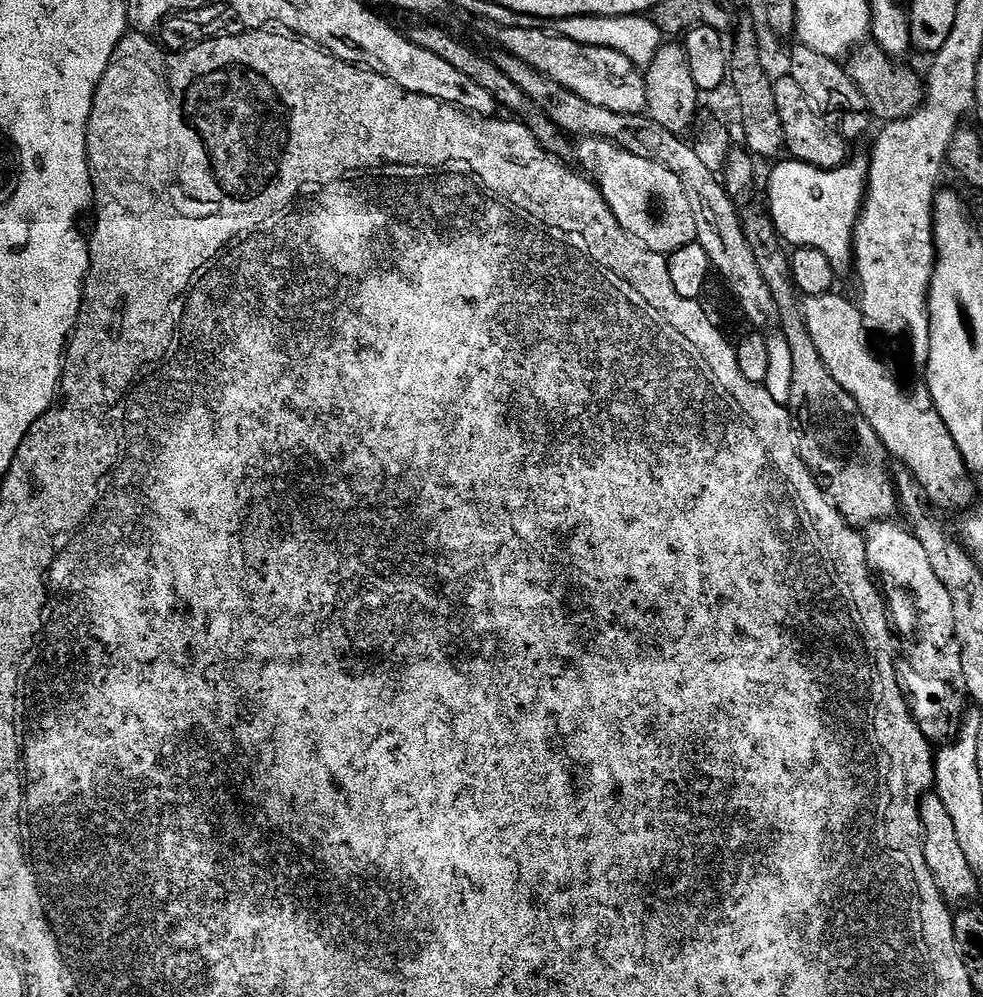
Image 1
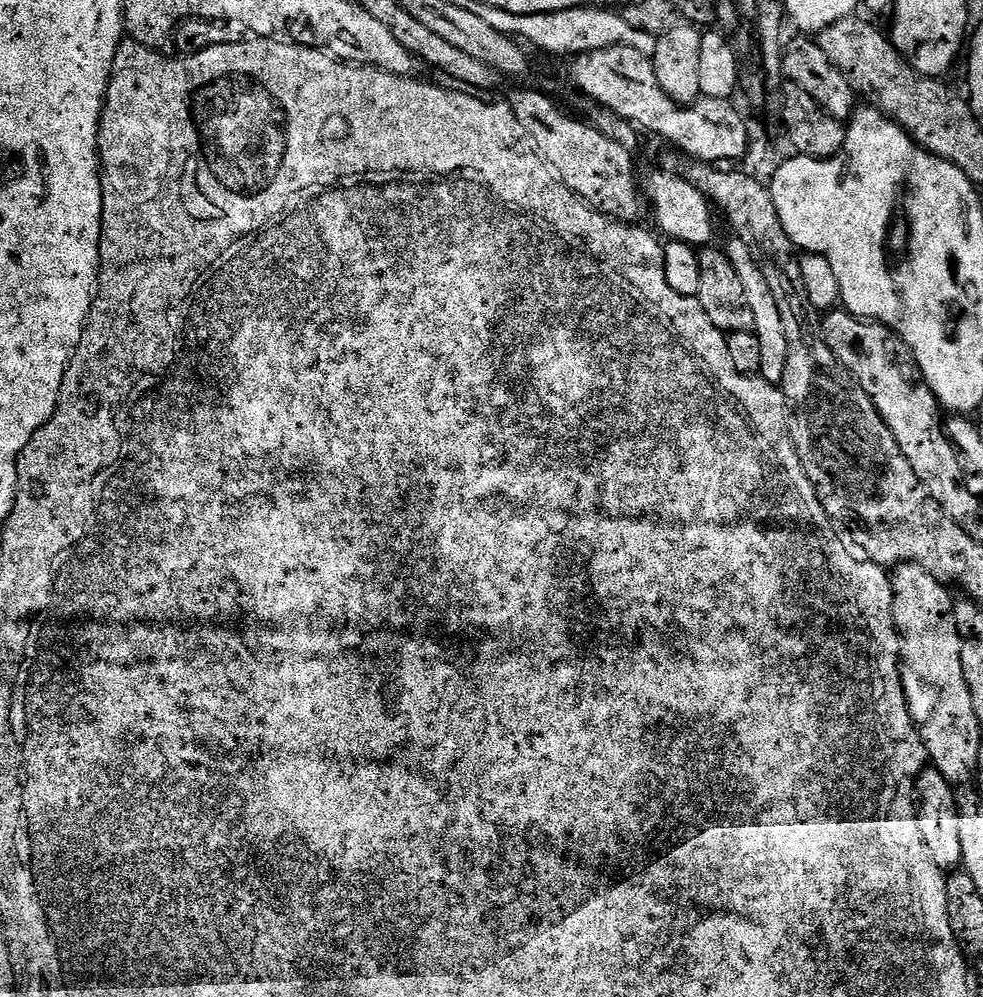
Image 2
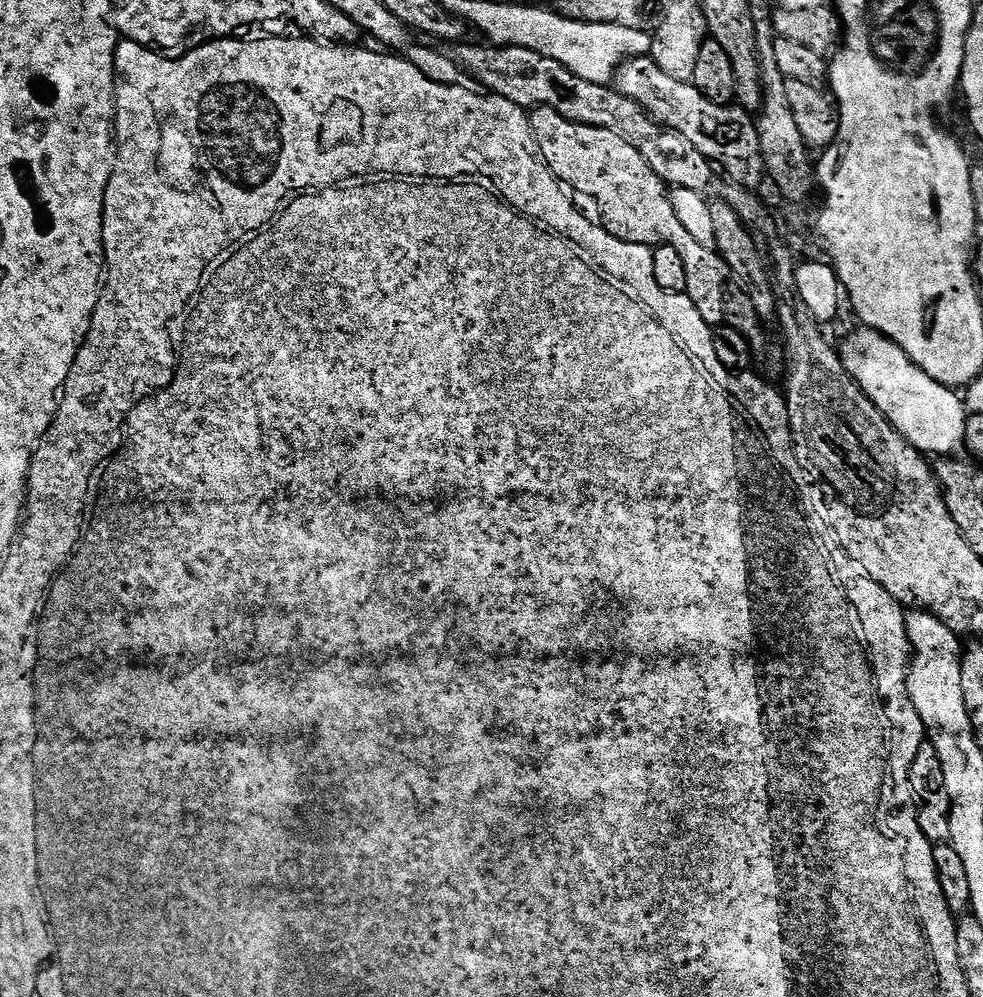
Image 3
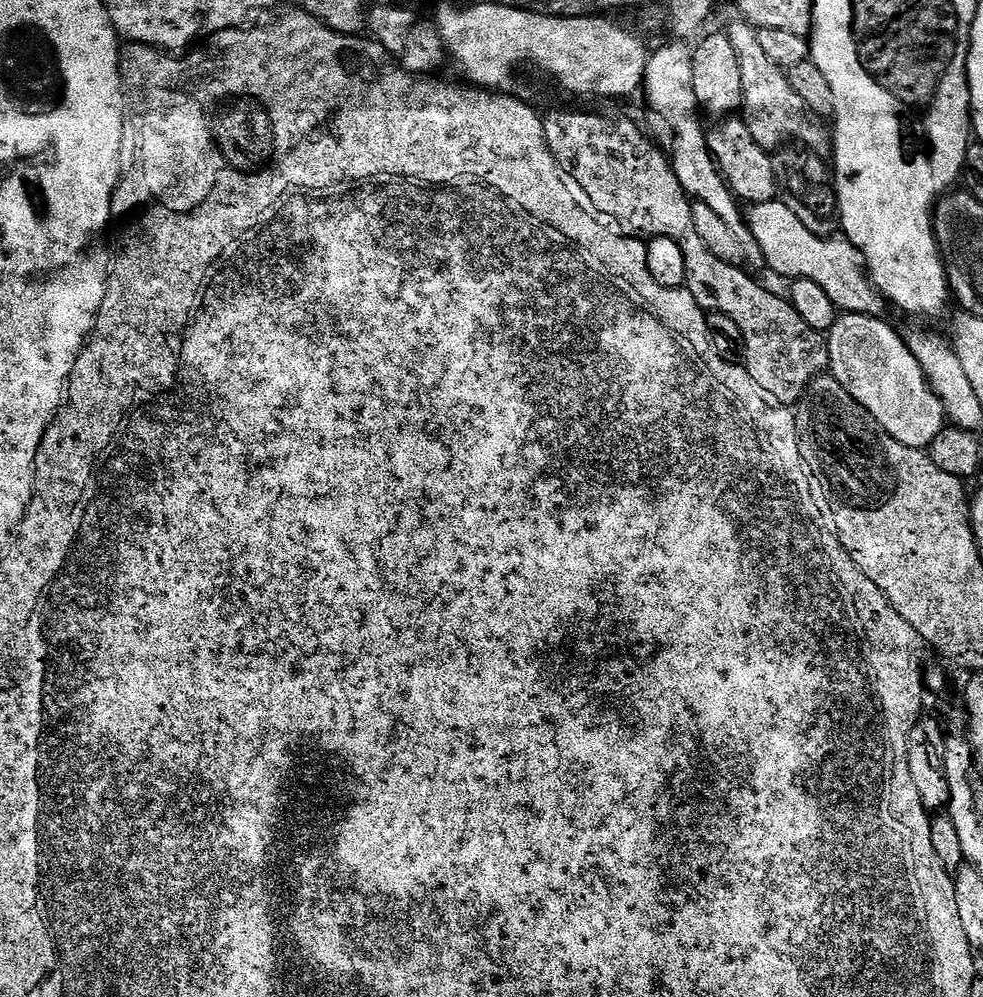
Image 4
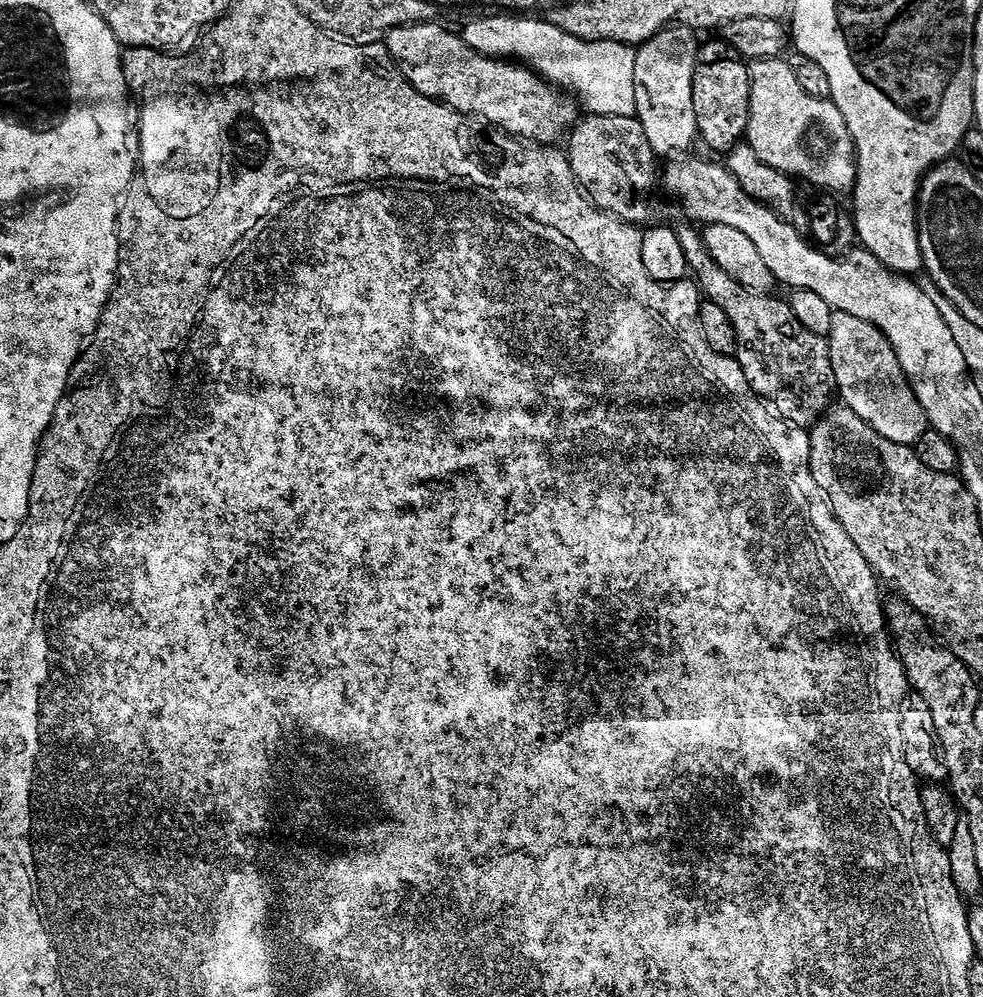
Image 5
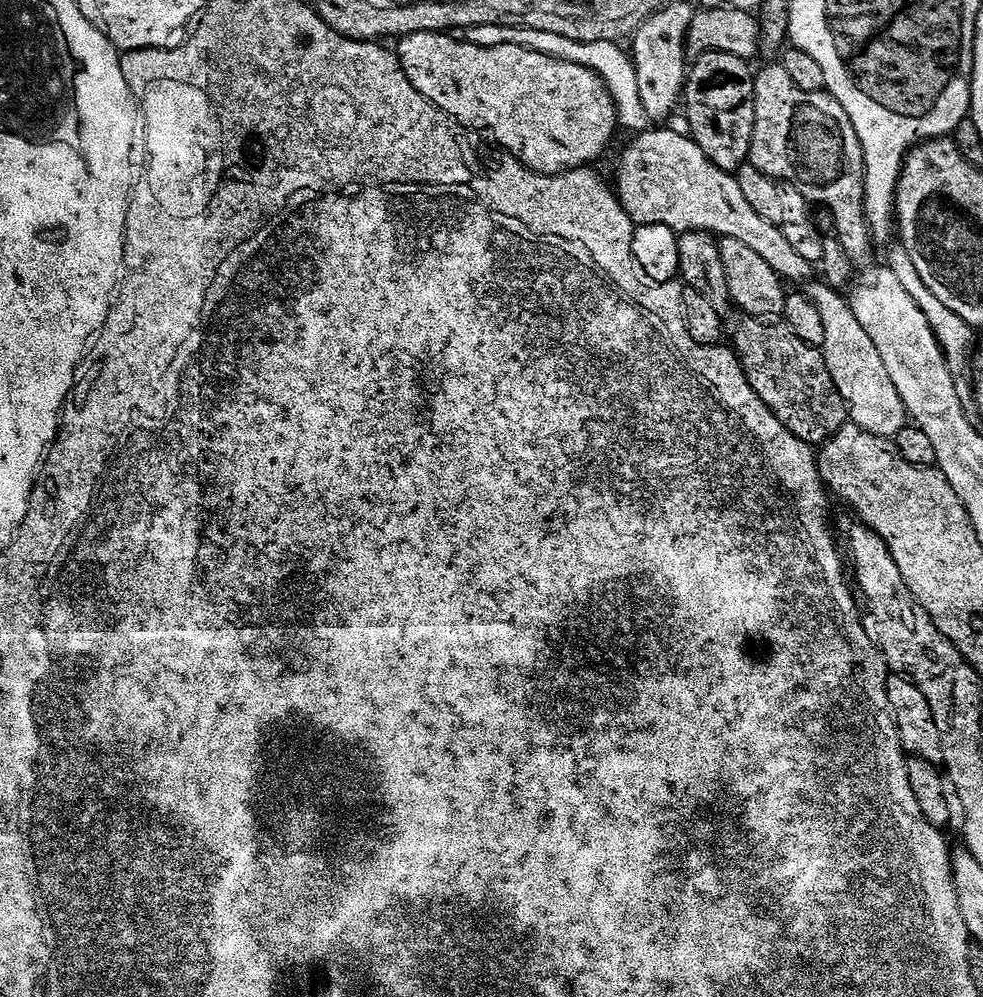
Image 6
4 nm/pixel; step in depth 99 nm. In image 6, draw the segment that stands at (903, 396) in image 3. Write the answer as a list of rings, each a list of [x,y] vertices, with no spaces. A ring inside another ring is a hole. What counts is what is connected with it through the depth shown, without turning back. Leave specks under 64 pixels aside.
[[[827,282],[819,283],[810,289],[810,295],[818,306],[818,314],[822,314],[822,323],[826,325],[826,342],[822,351],[830,378],[834,378],[834,386],[838,386],[838,392],[848,404],[851,423],[861,432],[894,438],[910,424],[898,386],[894,386],[894,378],[890,378],[886,362],[882,362],[882,354],[878,354],[878,346],[874,346],[862,322],[858,322],[851,303]]]

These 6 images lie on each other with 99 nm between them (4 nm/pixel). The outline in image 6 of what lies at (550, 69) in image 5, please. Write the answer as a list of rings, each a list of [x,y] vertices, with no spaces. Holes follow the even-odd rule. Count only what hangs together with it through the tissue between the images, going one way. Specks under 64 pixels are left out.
[[[474,26],[467,29],[467,43],[474,46],[502,46],[513,44],[529,48],[535,52],[541,52],[547,56],[553,56],[566,62],[574,62],[578,66],[586,66],[594,70],[606,82],[610,94],[614,98],[618,109],[618,124],[631,134],[639,134],[649,131],[650,121],[646,114],[646,106],[642,104],[642,94],[638,94],[638,74],[636,67],[632,65],[632,57],[627,51],[624,52],[619,43],[610,42],[574,42],[570,38],[562,38],[562,34],[546,34],[546,30],[510,30],[506,26]]]

